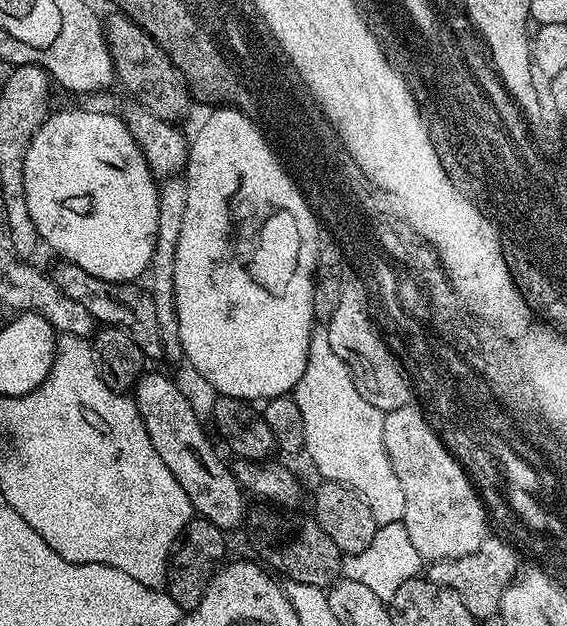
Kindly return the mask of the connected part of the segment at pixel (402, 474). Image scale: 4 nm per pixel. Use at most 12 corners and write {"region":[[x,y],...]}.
{"region":[[413,403],[386,413],[410,550],[457,561],[487,536],[463,465]]}

